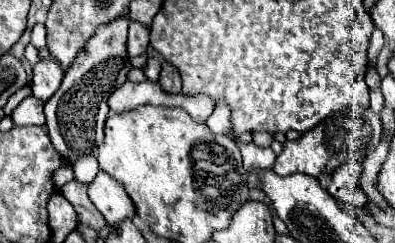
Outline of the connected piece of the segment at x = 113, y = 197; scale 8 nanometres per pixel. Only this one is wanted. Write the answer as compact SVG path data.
M99 171L97 177L89 183L89 199L101 211L109 225L135 217L131 199L127 197L127 193L123 193L123 187L105 171Z

